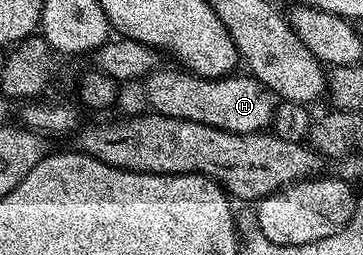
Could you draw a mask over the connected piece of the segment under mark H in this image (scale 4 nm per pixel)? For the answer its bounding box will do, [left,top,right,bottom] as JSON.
[143,68,277,134]

